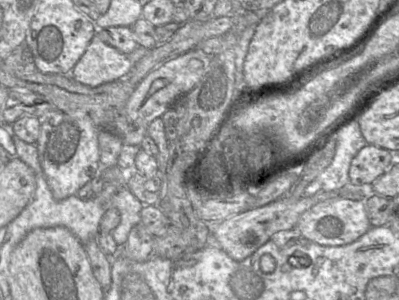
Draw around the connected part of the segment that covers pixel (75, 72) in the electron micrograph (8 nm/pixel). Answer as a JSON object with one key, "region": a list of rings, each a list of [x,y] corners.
{"region":[[[95,34],[69,75],[83,85],[97,87],[125,78],[133,66],[127,55]]]}

